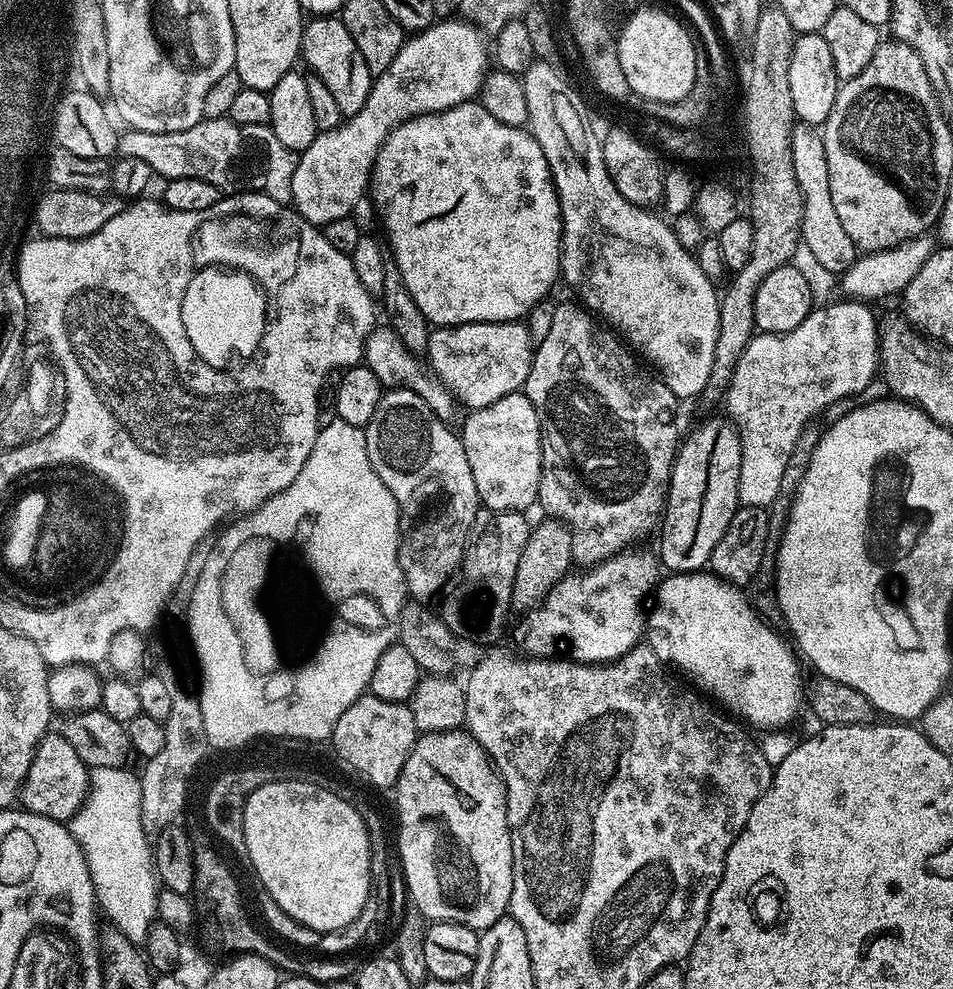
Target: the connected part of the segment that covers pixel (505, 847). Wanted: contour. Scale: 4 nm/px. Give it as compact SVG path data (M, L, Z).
M467 730L423 733L410 750L402 774L396 779L395 800L394 812L398 817L398 851L400 850L400 864L404 867L404 880L408 883L409 894L412 895L411 907L418 909L428 922L438 920L454 922L477 930L494 926L494 922L498 922L508 912L510 894L514 886L514 870L512 869L514 854L512 853L512 839L510 838L510 826L508 825L506 790L500 773L496 771L492 761L488 759L488 755L484 752L484 747Z

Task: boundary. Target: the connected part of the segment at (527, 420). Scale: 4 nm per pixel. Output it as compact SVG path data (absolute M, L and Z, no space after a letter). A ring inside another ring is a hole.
M523 391L511 392L506 398L498 398L498 402L469 411L467 415L462 439L481 505L495 512L527 513L540 494L540 423L530 398Z

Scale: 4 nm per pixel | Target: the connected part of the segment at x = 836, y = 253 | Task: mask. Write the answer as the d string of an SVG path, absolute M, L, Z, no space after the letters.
M802 121L793 124L791 162L794 165L794 176L798 179L799 190L803 194L803 220L800 226L803 247L805 250L807 248L815 262L822 269L835 274L835 276L840 276L855 263L858 257L858 249L846 230L842 229L842 222L839 221L838 214L835 213L834 200L830 196L829 166L826 161L825 142L819 129Z

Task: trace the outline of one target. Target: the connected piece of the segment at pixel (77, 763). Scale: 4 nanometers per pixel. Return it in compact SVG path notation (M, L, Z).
M52 730L40 740L36 748L34 762L30 762L30 770L26 774L24 784L20 787L18 800L25 812L68 822L84 805L89 789L90 770L84 765L82 758L78 758L74 746L66 742L64 735Z

